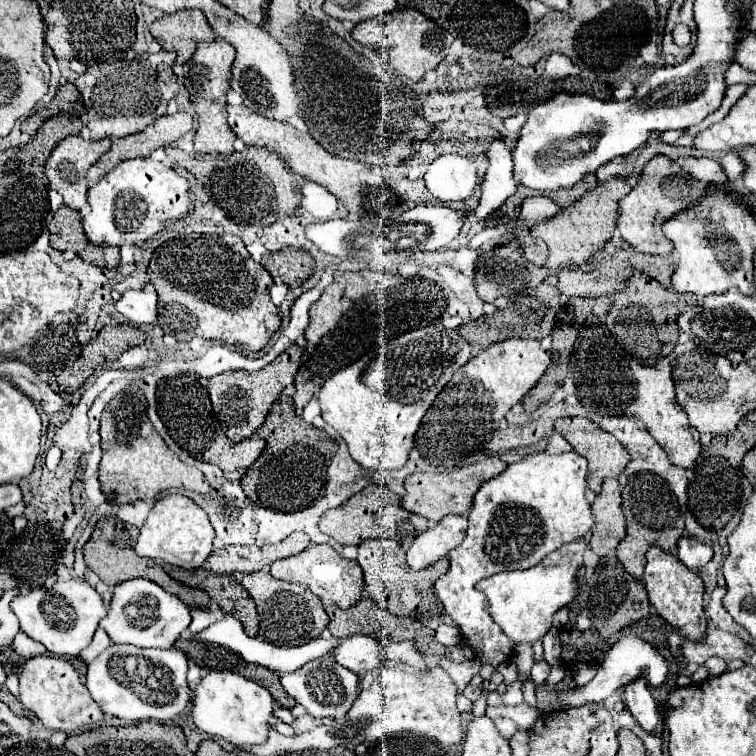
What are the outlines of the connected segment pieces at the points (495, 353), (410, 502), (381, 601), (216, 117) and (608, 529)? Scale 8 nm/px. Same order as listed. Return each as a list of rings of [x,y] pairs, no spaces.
[[[510,338],[492,344],[482,350],[478,356],[470,358],[456,378],[472,378],[472,382],[480,382],[480,390],[484,390],[484,402],[488,408],[496,408],[498,422],[506,416],[506,412],[522,400],[522,396],[540,380],[544,370],[550,364],[550,350],[542,346],[540,340],[532,338]]]
[[[484,458],[484,460],[476,462],[476,464],[462,466],[458,470],[444,472],[444,474],[414,472],[404,482],[406,494],[402,496],[400,504],[406,510],[410,510],[410,512],[414,512],[418,516],[424,516],[424,518],[428,518],[432,522],[438,522],[446,514],[468,514],[468,510],[472,506],[472,496],[476,494],[480,484],[494,478],[494,476],[498,476],[504,468],[506,468],[506,462],[502,462],[498,458]]]
[[[364,540],[358,546],[358,564],[364,570],[364,594],[372,598],[377,606],[390,614],[404,616],[404,628],[418,620],[438,616],[442,612],[440,600],[434,592],[434,582],[448,570],[448,562],[436,562],[426,570],[412,570],[406,562],[394,562],[394,540]]]
[[[212,40],[212,42],[200,42],[196,46],[194,56],[184,64],[186,72],[186,88],[192,96],[192,102],[198,112],[198,130],[194,136],[194,150],[208,154],[232,154],[234,148],[234,132],[226,122],[226,92],[230,88],[230,66],[234,62],[234,48],[226,40]]]
[[[604,480],[602,492],[592,502],[592,514],[594,526],[590,536],[590,548],[598,556],[606,556],[618,546],[618,542],[626,534],[618,480]]]

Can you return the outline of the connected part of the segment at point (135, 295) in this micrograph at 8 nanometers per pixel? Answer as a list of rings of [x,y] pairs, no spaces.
[[[126,290],[116,302],[118,312],[132,324],[152,324],[156,320],[156,292],[148,290]]]

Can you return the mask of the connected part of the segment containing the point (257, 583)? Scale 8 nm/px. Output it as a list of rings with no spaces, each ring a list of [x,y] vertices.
[[[260,570],[252,574],[244,574],[242,586],[248,590],[252,600],[256,602],[256,610],[260,616],[258,638],[266,642],[272,642],[276,646],[304,644],[310,638],[318,638],[320,632],[328,626],[328,616],[322,608],[320,598],[314,596],[304,584],[276,580],[266,570]]]

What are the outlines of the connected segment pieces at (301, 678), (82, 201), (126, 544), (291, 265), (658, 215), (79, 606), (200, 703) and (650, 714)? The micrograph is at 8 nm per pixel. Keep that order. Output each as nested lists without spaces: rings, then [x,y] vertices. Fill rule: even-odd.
[[[332,656],[314,658],[306,662],[300,670],[294,672],[280,672],[280,682],[284,690],[306,708],[310,716],[316,718],[342,718],[346,710],[352,706],[352,702],[358,696],[358,682],[360,678],[352,674],[352,670],[340,666]],[[322,694],[334,694],[334,696],[322,696]]]
[[[68,136],[64,138],[50,154],[50,158],[44,164],[44,174],[50,180],[50,186],[64,196],[64,204],[70,206],[72,210],[84,210],[86,208],[86,192],[88,192],[88,182],[86,182],[86,172],[88,168],[110,148],[110,138],[102,140],[84,140],[82,136]]]
[[[108,516],[108,518],[100,518],[98,524],[94,526],[94,532],[90,536],[90,540],[84,544],[82,552],[84,552],[84,560],[86,564],[96,572],[96,576],[106,584],[106,586],[118,586],[126,580],[132,580],[132,578],[146,578],[146,580],[152,580],[156,582],[158,586],[162,586],[166,592],[172,592],[176,594],[180,600],[184,600],[188,606],[210,606],[210,598],[206,592],[202,590],[196,590],[196,588],[190,588],[190,586],[184,586],[176,580],[172,580],[160,564],[154,564],[154,560],[148,560],[148,558],[140,558],[136,552],[134,552],[134,538],[130,538],[128,534],[124,536],[124,522],[120,522],[118,518],[114,516]]]
[[[282,248],[280,252],[266,254],[260,262],[274,282],[284,282],[290,288],[300,286],[314,272],[312,256],[300,248]]]
[[[658,154],[644,166],[642,174],[638,176],[638,184],[630,190],[630,194],[620,200],[616,228],[620,236],[638,252],[666,256],[672,250],[672,242],[660,232],[660,224],[664,222],[664,218],[670,218],[678,210],[694,206],[706,194],[706,188],[708,188],[706,184],[688,176],[674,160],[670,162],[668,156]]]
[[[66,580],[62,590],[34,588],[28,594],[18,594],[10,602],[12,612],[20,620],[20,632],[30,636],[36,642],[42,642],[56,656],[78,656],[82,648],[92,642],[92,636],[98,628],[98,622],[106,616],[102,596],[86,580]]]
[[[210,672],[194,690],[192,704],[194,724],[212,736],[226,740],[234,748],[248,748],[266,742],[274,720],[274,700],[270,692],[234,672]]]
[[[636,680],[624,688],[624,702],[638,724],[646,726],[646,730],[654,730],[654,726],[660,722],[660,708],[650,696],[644,680]]]

